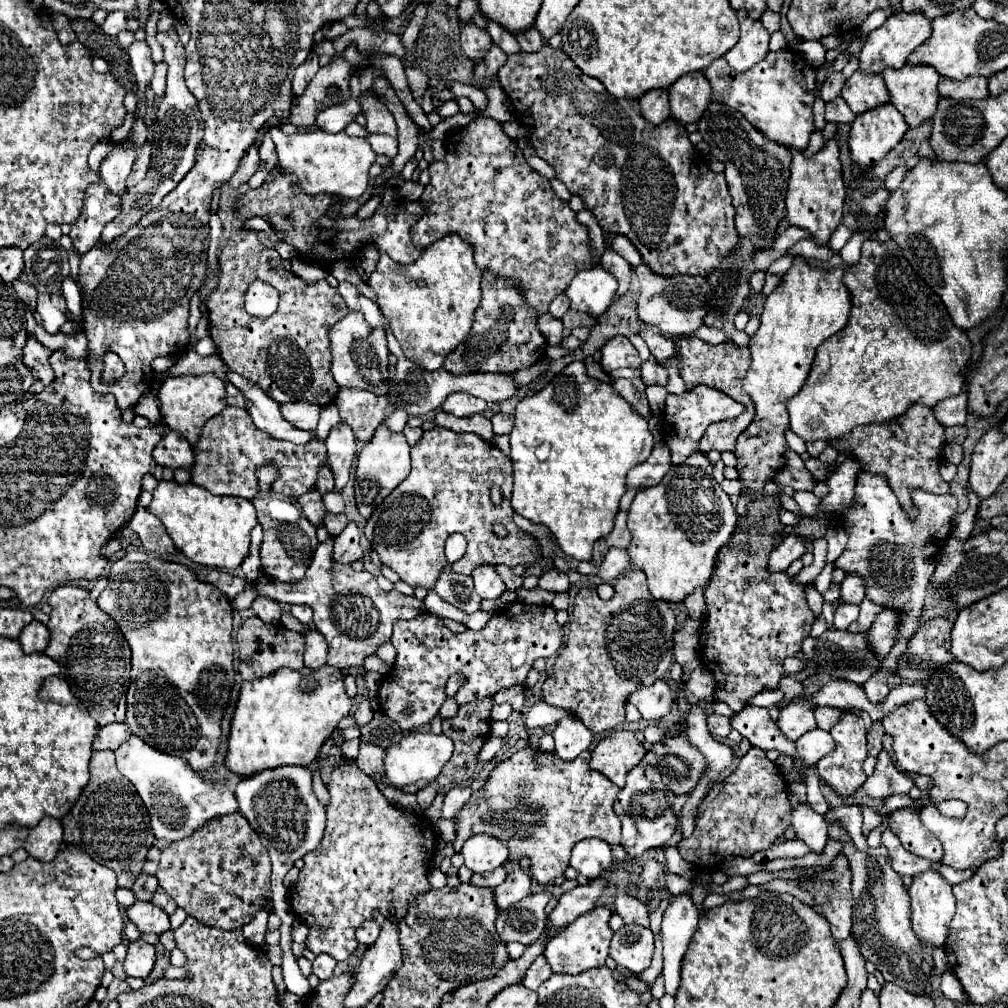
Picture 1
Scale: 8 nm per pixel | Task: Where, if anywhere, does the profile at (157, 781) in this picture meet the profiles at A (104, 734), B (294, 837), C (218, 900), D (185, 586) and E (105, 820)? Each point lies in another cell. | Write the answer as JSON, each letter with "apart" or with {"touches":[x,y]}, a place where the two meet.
{"A":{"touches":[123,743]},"B":{"touches":[237,801]},"C":{"touches":[204,826]},"D":{"touches":[168,753]},"E":{"touches":[137,794]}}

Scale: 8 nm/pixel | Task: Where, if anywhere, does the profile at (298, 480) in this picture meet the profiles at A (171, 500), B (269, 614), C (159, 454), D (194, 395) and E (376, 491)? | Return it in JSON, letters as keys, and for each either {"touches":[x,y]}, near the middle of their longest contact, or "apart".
{"A":{"touches":[219,495]},"B":"apart","C":{"touches":[194,459]},"D":{"touches":[206,422]},"E":"apart"}

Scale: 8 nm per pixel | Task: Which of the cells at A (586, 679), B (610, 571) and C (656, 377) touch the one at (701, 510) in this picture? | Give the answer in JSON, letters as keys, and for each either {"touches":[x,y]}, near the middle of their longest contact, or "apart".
{"A":{"touches":[648,588]},"B":{"touches":[630,557]},"C":"apart"}

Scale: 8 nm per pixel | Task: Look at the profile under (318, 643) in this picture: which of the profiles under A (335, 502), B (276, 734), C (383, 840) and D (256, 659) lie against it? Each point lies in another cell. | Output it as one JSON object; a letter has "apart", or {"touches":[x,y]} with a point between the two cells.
{"A":"apart","B":{"touches":[314,669]},"C":"apart","D":{"touches":[304,649]}}

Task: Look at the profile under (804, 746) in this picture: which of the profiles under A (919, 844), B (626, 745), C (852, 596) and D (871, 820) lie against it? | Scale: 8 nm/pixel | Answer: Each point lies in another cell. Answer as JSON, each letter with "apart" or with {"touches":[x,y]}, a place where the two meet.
{"A":"apart","B":"apart","C":"apart","D":"apart"}

